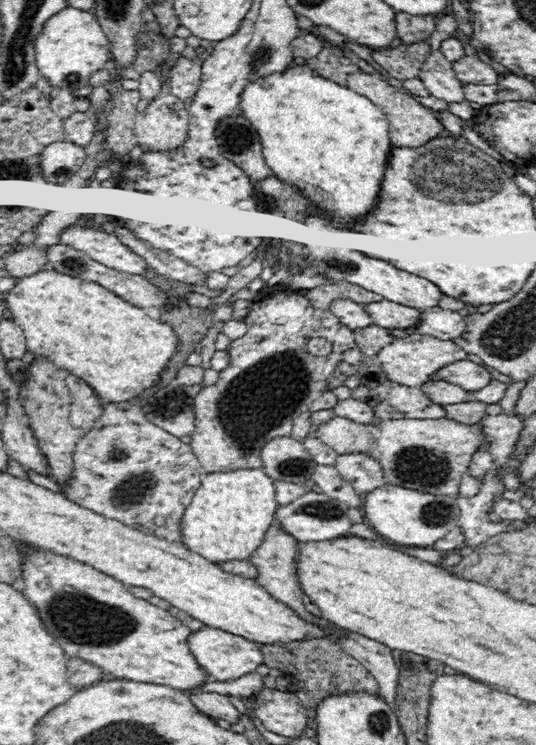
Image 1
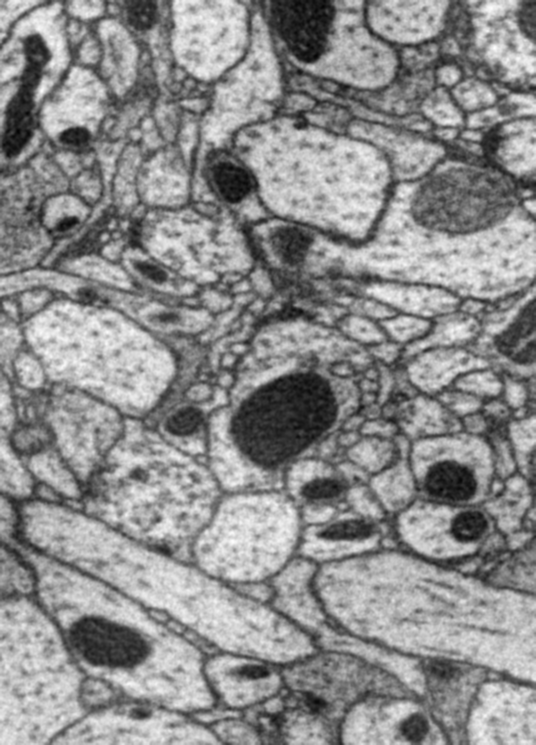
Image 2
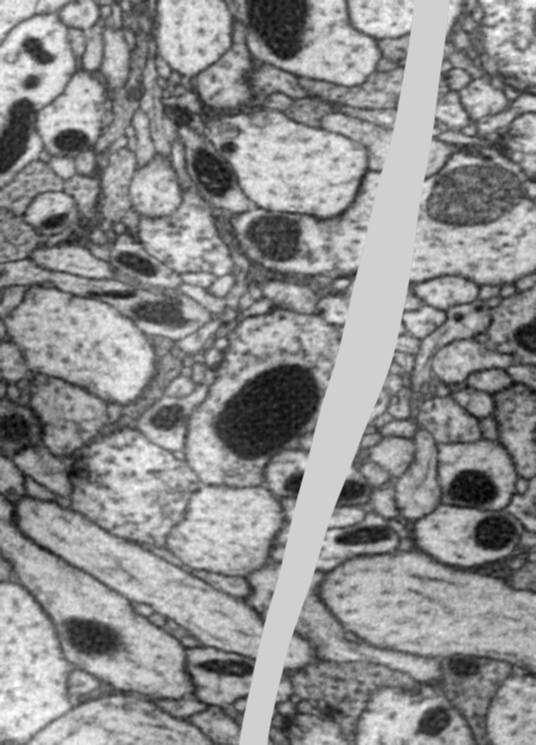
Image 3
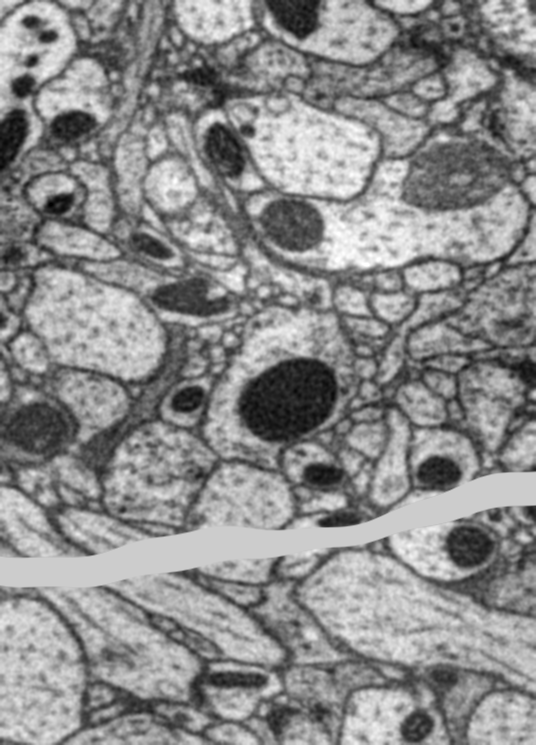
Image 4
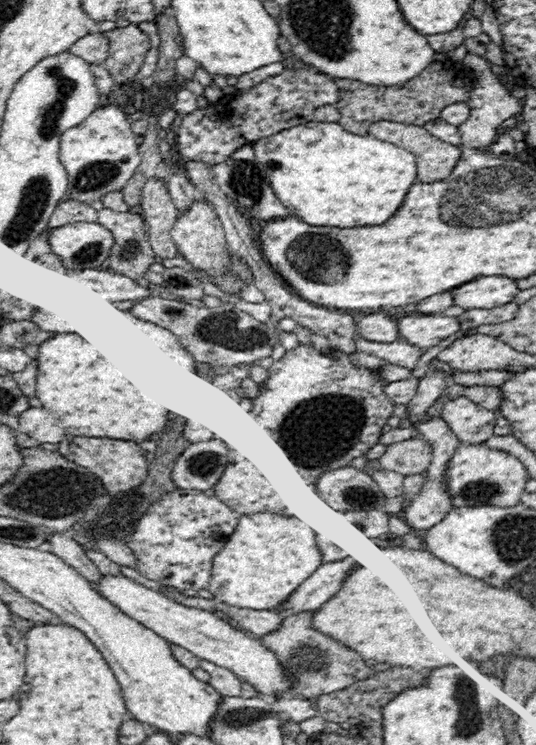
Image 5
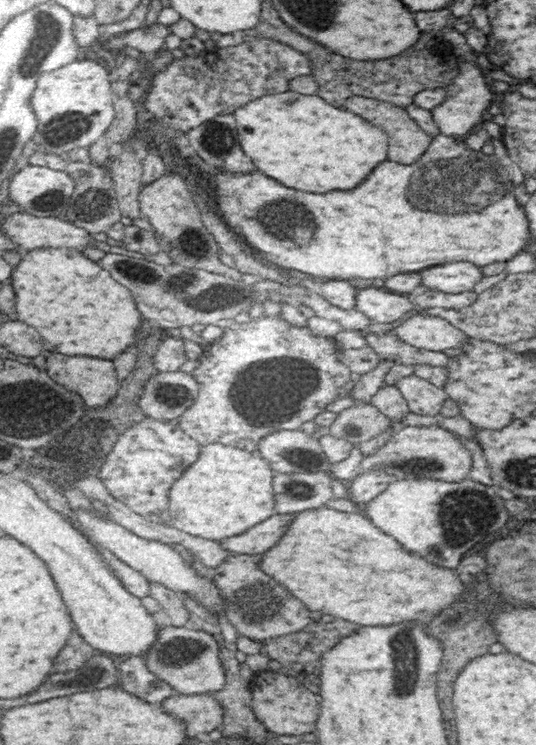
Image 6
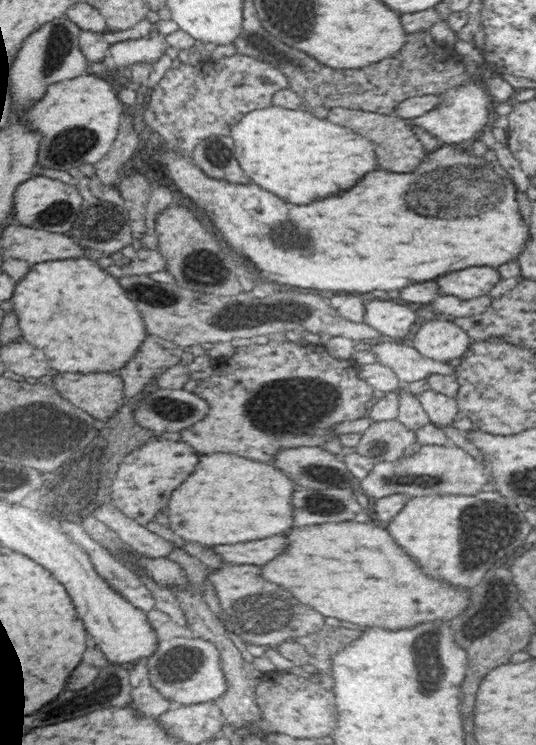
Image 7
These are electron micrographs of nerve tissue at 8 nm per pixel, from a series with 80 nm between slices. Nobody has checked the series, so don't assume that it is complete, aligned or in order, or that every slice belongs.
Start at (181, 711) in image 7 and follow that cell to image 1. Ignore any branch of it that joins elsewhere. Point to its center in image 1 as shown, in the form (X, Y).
(218, 707)

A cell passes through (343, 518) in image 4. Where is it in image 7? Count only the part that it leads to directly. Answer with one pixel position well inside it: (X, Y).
(258, 553)

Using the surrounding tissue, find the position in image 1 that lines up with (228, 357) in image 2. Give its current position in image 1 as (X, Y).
(220, 336)

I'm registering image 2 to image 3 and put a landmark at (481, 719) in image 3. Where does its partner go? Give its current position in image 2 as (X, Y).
(461, 719)

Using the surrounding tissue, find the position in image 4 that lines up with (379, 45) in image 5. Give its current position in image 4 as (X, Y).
(345, 19)

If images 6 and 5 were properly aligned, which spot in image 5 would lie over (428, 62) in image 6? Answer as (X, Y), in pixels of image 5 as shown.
(448, 77)

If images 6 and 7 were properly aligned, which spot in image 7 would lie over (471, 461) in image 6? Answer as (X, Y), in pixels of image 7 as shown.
(488, 477)

